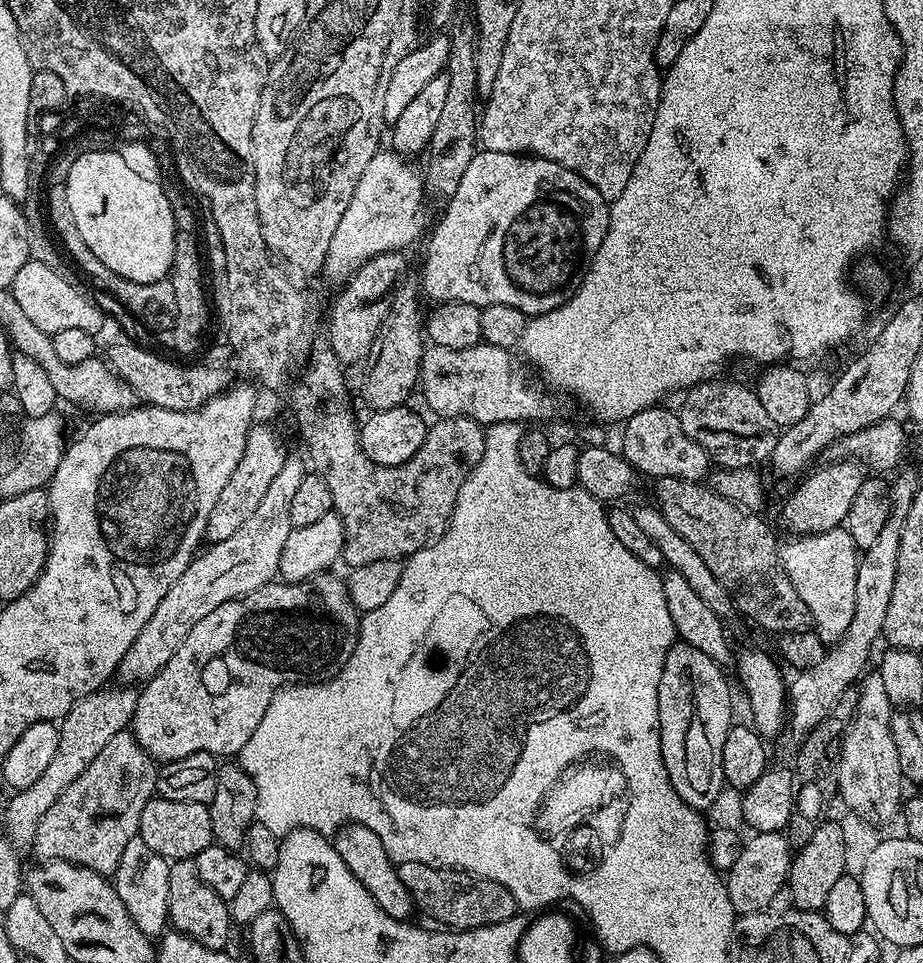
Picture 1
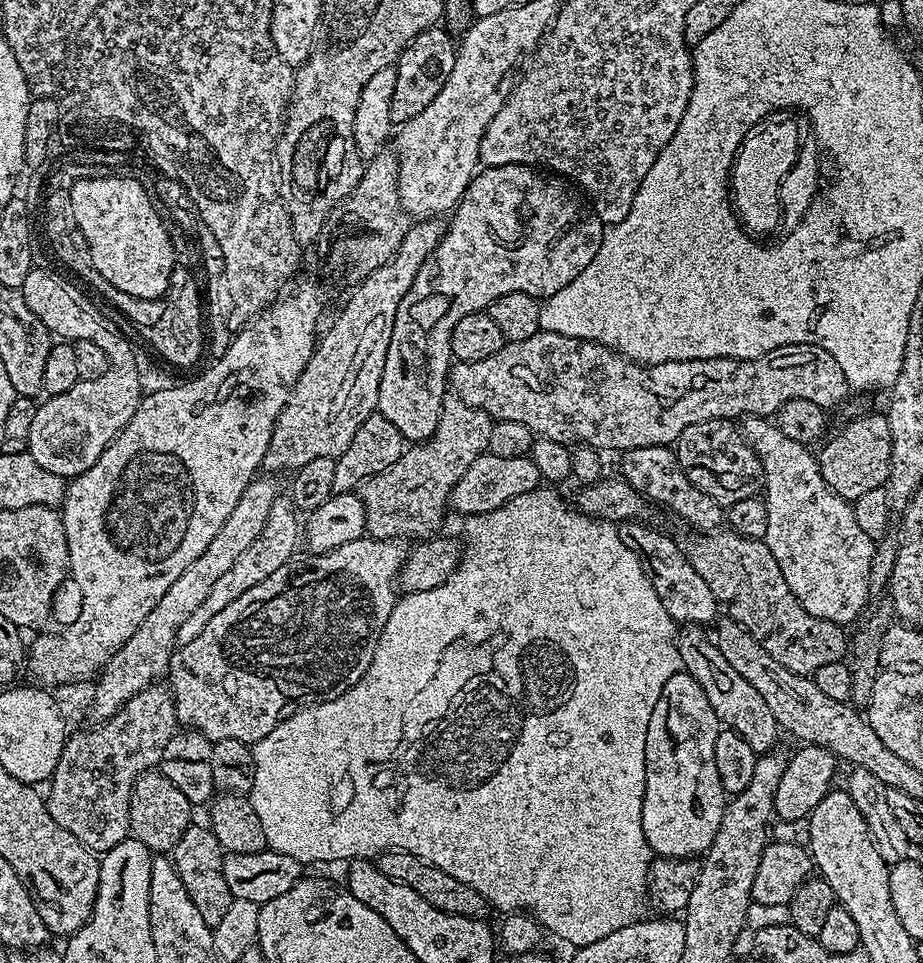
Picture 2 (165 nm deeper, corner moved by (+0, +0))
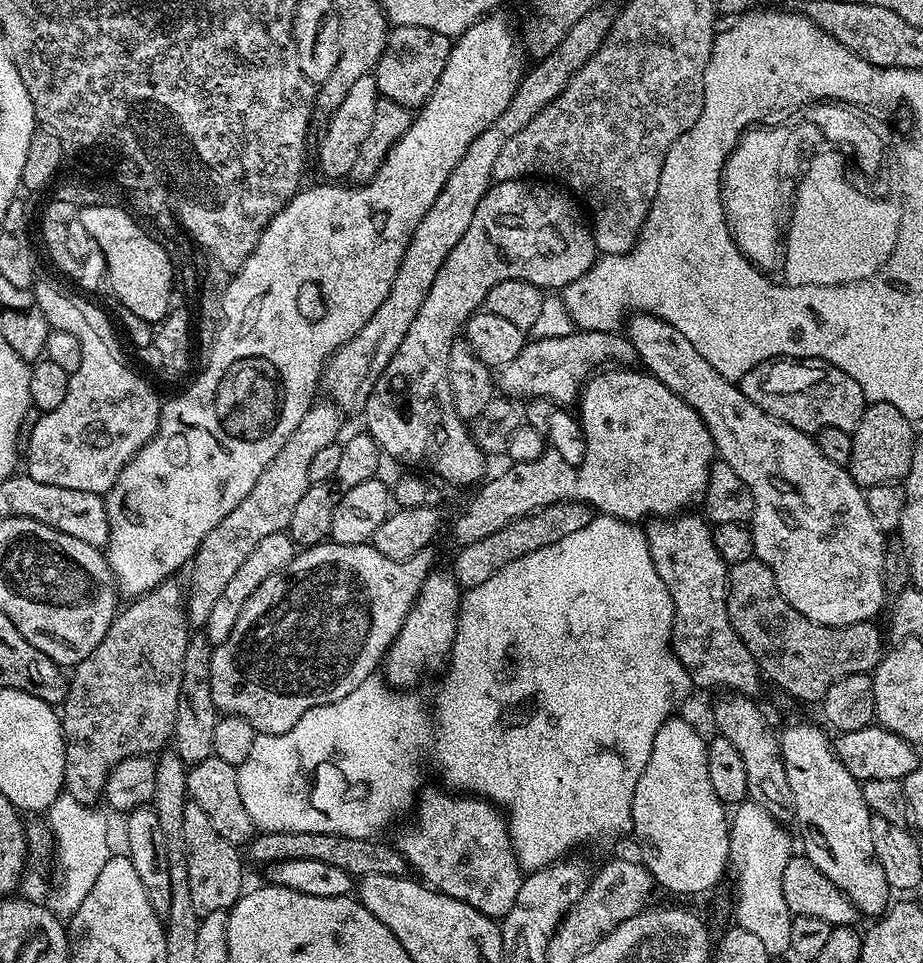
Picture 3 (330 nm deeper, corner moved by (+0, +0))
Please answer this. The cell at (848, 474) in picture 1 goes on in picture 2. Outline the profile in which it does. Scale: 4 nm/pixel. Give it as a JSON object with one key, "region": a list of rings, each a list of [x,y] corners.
{"region":[[[868,412],[865,416],[856,416],[837,436],[831,436],[823,441],[824,449],[818,452],[820,473],[843,500],[854,501],[861,494],[887,485],[892,453],[892,435],[887,415]]]}

